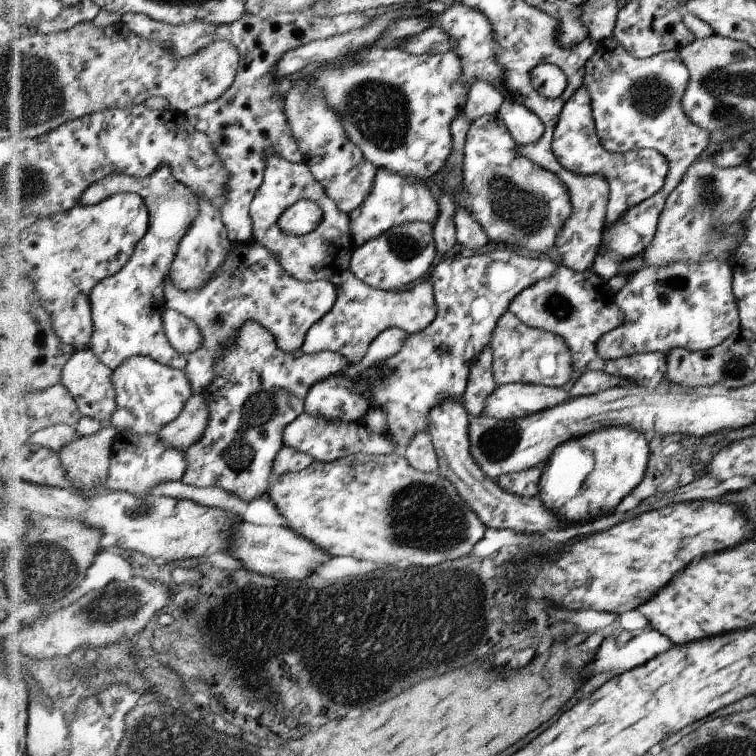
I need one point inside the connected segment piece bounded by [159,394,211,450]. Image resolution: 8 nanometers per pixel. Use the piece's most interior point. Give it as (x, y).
(189, 428)

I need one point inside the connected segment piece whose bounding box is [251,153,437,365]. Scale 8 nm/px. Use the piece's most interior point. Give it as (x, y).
(361, 313)

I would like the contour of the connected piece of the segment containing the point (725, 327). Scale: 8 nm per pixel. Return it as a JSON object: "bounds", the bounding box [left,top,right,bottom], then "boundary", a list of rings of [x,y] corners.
{"bounds":[598,260,741,360],"boundary":[[[719,260],[664,267],[646,264],[632,272],[616,293],[617,305],[625,311],[625,321],[600,338],[598,354],[614,360],[654,351],[669,354],[675,348],[703,351],[718,346],[741,326],[734,304],[732,275],[731,266]]]}

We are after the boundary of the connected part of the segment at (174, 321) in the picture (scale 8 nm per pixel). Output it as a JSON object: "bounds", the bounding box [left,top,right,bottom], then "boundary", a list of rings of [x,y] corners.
{"bounds":[164,309,205,356],"boundary":[[[170,309],[164,313],[165,325],[173,345],[186,356],[197,353],[205,343],[201,326],[182,311]]]}

